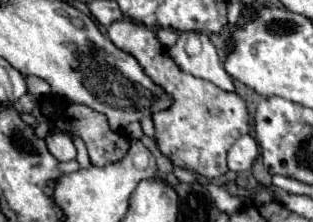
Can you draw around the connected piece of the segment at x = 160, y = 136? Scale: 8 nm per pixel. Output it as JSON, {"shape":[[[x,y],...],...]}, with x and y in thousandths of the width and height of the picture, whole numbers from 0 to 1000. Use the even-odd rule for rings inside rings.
{"shape":[[[412,81],[367,99],[342,126],[342,153],[355,189],[387,216],[393,234],[419,243],[457,306],[457,324],[514,387],[540,441],[546,477],[495,505],[489,559],[495,559],[495,622],[508,676],[553,721],[553,739],[585,748],[636,793],[655,802],[700,802],[732,757],[719,730],[725,676],[776,613],[796,604],[796,505],[770,432],[712,414],[687,396],[674,369],[623,351],[572,315],[559,270],[540,252],[527,207],[502,180],[495,144],[470,126],[463,108],[438,108]]]}

